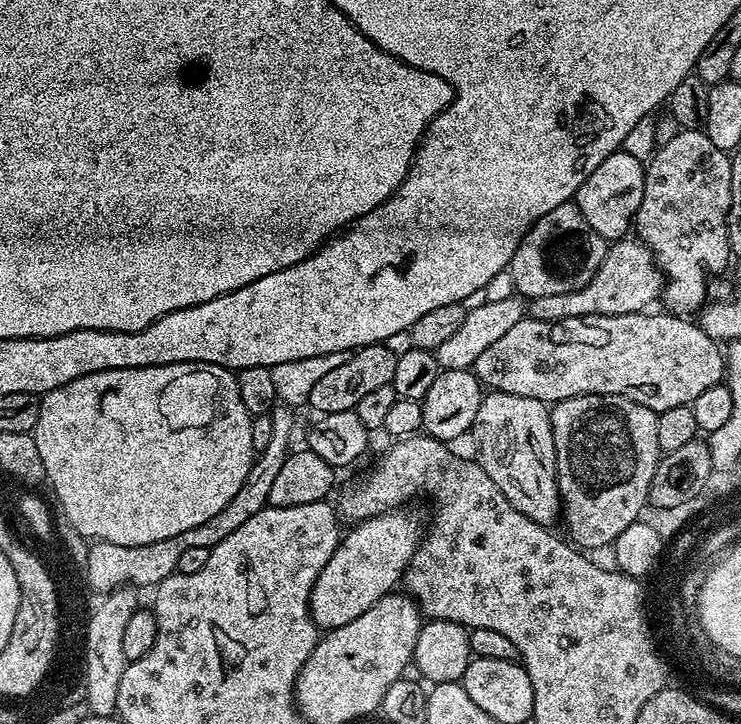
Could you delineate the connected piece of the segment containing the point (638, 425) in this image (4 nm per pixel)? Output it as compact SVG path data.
M586 394L585 396L575 396L566 398L551 405L552 429L554 430L554 450L556 451L556 481L560 491L560 502L562 505L563 523L568 523L567 539L571 541L577 549L589 550L588 548L604 548L612 546L618 536L632 523L641 519L648 504L648 491L650 490L650 478L654 478L654 470L658 466L661 458L661 450L658 446L658 413L650 410L646 406L638 406L638 402L630 402L630 398L621 396L599 396L598 394Z

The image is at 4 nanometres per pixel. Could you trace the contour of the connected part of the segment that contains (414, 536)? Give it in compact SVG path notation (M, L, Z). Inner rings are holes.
M389 510L372 516L369 520L361 520L355 526L343 533L340 545L330 554L330 562L322 566L322 574L318 574L318 582L314 582L314 590L310 594L308 609L312 611L312 620L317 629L327 630L346 626L346 622L354 622L358 614L366 614L374 602L393 591L395 584L399 585L404 578L404 571L408 569L412 555L422 539L422 524L415 520L408 510Z

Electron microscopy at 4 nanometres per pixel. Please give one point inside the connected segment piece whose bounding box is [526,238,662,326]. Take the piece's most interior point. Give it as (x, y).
(628, 281)

